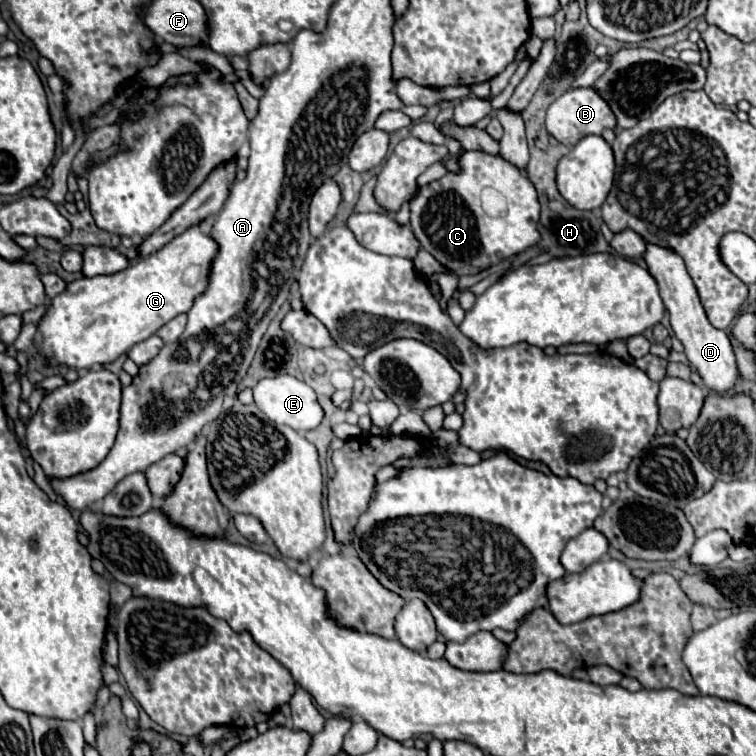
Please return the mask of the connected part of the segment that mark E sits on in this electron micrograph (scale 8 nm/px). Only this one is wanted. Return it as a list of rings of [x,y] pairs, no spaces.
[[[279,375],[273,379],[261,379],[255,387],[253,387],[253,395],[255,395],[255,405],[273,421],[273,423],[281,423],[281,425],[289,425],[295,431],[309,431],[315,429],[321,421],[323,421],[323,409],[317,403],[315,391],[305,385],[303,381],[291,377],[291,375]]]

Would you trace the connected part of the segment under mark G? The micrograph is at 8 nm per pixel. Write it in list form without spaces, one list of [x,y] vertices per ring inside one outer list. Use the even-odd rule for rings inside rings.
[[[193,225],[159,251],[147,255],[147,259],[131,263],[123,271],[67,283],[65,291],[49,301],[45,315],[37,323],[39,341],[33,341],[35,349],[49,365],[67,365],[77,371],[113,363],[135,343],[157,333],[175,315],[191,309],[195,297],[207,289],[215,251],[217,243]]]

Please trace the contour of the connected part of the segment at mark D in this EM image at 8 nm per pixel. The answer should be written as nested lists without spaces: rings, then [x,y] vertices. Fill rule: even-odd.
[[[647,245],[645,251],[645,263],[649,267],[649,273],[653,275],[653,279],[657,281],[659,287],[659,295],[665,303],[665,309],[669,313],[669,321],[671,321],[671,329],[675,333],[675,337],[683,343],[683,353],[687,355],[689,363],[697,369],[703,385],[707,387],[707,391],[717,393],[717,395],[725,395],[729,389],[735,387],[737,379],[739,379],[739,369],[737,369],[737,361],[733,355],[733,347],[731,341],[727,337],[725,331],[715,329],[705,311],[703,305],[699,301],[697,289],[685,269],[683,259],[671,251],[671,249],[663,249],[657,245]]]

